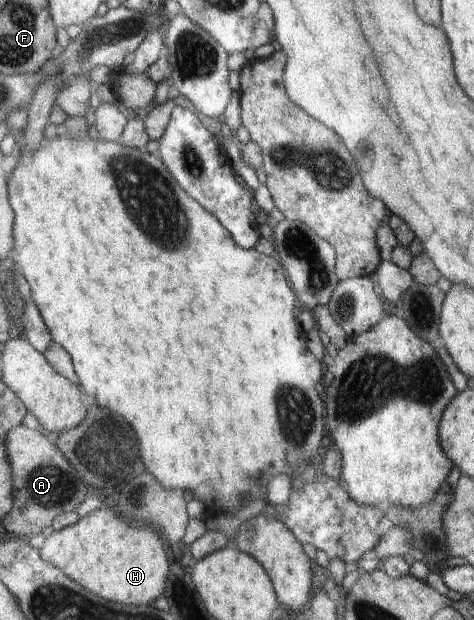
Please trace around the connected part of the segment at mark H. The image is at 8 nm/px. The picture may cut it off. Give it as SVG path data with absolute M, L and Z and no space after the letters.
M96 510L80 518L74 526L54 532L47 539L39 539L40 554L46 562L60 566L64 574L76 578L102 598L122 604L150 604L156 600L166 584L168 558L162 540L150 528L130 528L112 510Z

